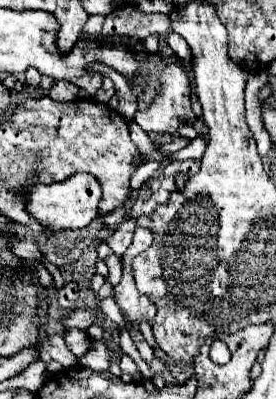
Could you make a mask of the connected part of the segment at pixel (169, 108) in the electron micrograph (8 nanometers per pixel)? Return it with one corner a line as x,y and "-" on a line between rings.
165,65
159,81
159,93
155,95
149,109
135,113
135,123
147,125
147,129
155,133
175,135
179,127
191,125
191,119
195,119
191,109
189,79
181,67

